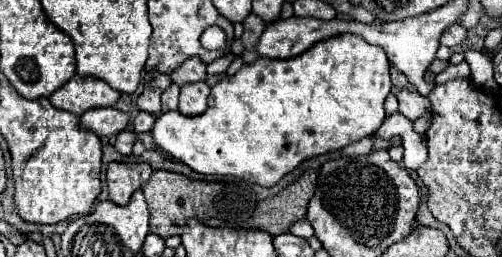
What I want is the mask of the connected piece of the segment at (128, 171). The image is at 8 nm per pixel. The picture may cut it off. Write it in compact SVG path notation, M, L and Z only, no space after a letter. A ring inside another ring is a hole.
M111 162L107 166L107 188L109 200L125 206L135 190L139 190L153 174L149 164L125 164L125 162Z

